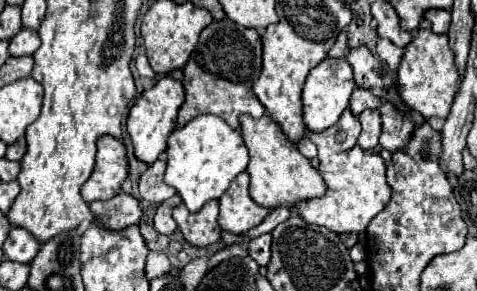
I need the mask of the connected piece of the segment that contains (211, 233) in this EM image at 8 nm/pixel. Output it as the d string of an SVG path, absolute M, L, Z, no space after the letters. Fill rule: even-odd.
M209 201L201 211L191 213L183 203L173 209L173 219L179 225L185 239L195 247L205 247L219 241L221 229L217 227L219 201Z

